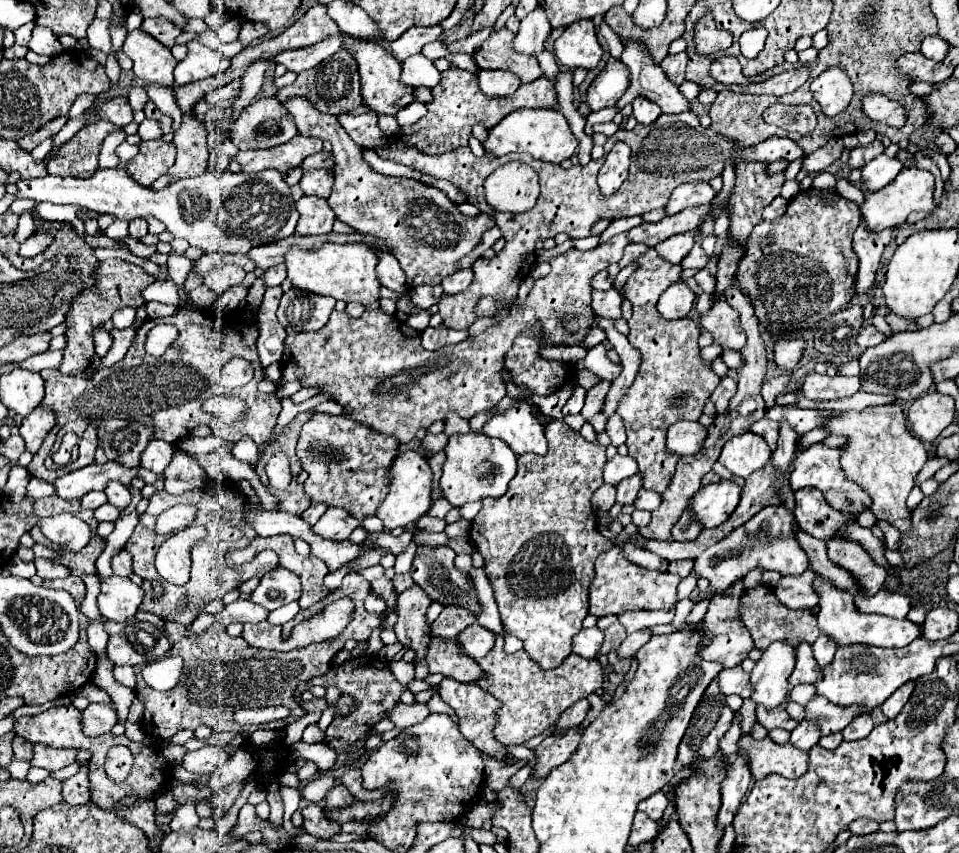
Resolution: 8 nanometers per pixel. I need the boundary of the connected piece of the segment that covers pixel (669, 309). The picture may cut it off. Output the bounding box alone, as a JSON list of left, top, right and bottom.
[657,282,695,320]

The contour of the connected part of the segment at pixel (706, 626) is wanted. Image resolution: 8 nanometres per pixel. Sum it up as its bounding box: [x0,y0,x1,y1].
[691,582,753,668]

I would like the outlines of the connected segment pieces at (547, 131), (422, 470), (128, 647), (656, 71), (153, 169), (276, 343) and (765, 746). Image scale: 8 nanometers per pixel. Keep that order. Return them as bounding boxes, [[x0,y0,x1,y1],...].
[[485,110,577,164],[377,450,431,530],[105,612,169,666],[617,42,691,114],[127,140,176,186],[257,286,285,370],[737,734,807,780]]

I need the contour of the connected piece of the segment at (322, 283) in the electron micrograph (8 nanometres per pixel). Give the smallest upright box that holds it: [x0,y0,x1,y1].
[285,242,379,306]

